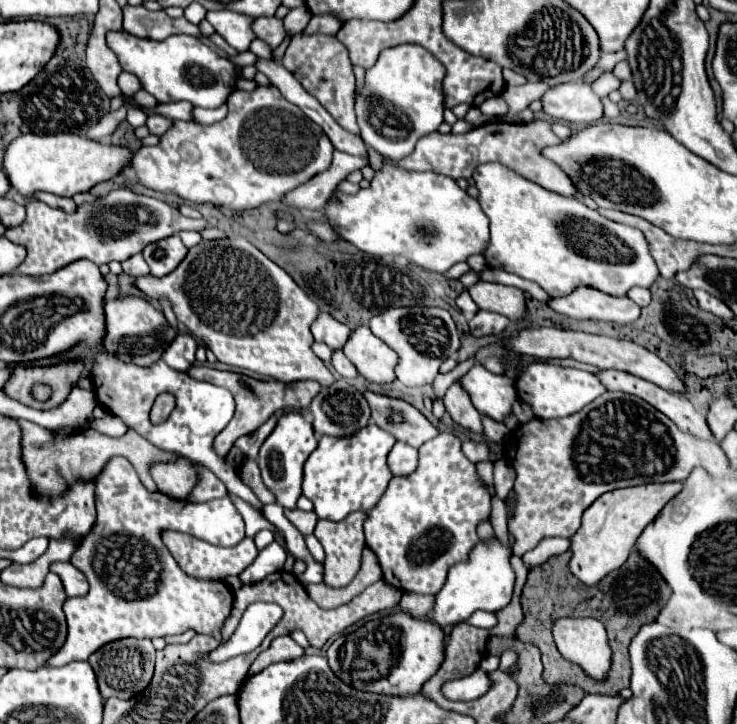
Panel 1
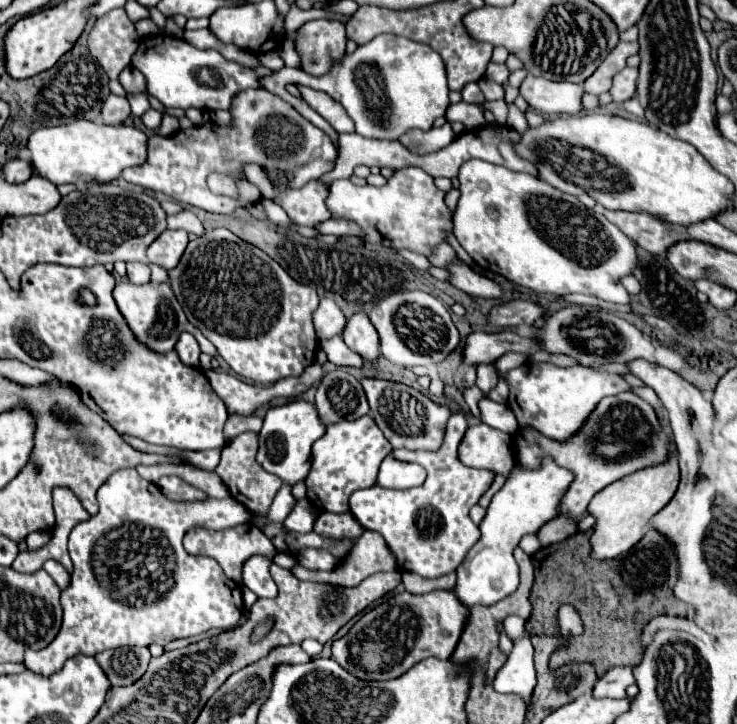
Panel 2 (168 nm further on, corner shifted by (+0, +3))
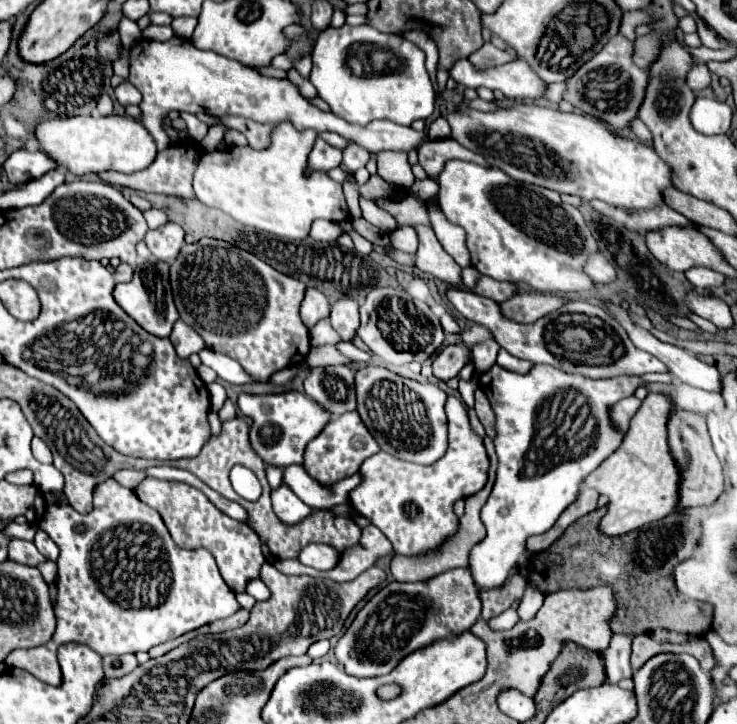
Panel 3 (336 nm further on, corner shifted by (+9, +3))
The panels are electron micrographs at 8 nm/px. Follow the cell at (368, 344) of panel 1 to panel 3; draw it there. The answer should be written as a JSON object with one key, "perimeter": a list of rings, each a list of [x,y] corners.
{"perimeter":[[[340,298],[330,306],[330,324],[342,336],[342,340],[350,340],[360,326],[358,318],[358,302],[350,298]]]}

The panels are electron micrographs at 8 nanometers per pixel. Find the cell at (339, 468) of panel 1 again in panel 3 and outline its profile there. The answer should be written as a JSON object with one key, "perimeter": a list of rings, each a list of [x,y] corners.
{"perimeter":[[[344,412],[336,418],[332,418],[326,424],[324,432],[320,432],[320,436],[316,436],[316,440],[312,440],[312,444],[308,444],[308,452],[304,454],[304,468],[320,484],[330,486],[346,476],[356,474],[360,470],[360,464],[366,458],[374,456],[378,450],[380,448],[378,448],[376,440],[372,438],[372,434],[364,426],[364,422],[360,420],[358,412]]]}

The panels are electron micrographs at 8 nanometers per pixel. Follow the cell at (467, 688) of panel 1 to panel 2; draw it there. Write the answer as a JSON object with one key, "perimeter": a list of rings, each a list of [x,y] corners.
{"perimeter":[[[529,634],[513,644],[513,652],[507,662],[497,670],[493,680],[495,692],[501,694],[519,694],[525,704],[531,700],[531,692],[535,688],[535,668],[533,668],[533,646],[529,642]]]}

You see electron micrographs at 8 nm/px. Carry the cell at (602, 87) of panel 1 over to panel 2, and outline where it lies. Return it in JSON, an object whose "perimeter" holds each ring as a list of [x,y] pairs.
{"perimeter":[[[623,68],[613,78],[613,88],[611,88],[613,102],[621,104],[623,100],[631,98],[635,94],[635,82],[637,82],[637,68]]]}

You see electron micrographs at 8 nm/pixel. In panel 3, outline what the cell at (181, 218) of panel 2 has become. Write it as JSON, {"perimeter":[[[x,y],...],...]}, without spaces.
{"perimeter":[[[150,208],[150,210],[144,210],[144,220],[148,222],[150,228],[160,228],[168,222],[166,214],[162,210],[156,210],[156,208]]]}

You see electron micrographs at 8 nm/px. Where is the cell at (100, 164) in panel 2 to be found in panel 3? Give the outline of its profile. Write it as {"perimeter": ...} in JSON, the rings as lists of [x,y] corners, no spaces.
{"perimeter":[[[74,116],[74,118],[56,118],[46,120],[36,128],[36,138],[42,144],[42,150],[48,156],[56,158],[58,164],[64,164],[72,174],[82,176],[88,172],[124,172],[132,174],[148,168],[156,158],[156,142],[150,132],[142,126],[140,120],[130,116]]]}

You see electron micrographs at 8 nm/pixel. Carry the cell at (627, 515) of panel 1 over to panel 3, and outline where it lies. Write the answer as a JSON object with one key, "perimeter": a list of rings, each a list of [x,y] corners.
{"perimeter":[[[648,394],[640,412],[632,418],[620,448],[588,476],[586,486],[608,496],[608,512],[600,522],[604,534],[628,534],[648,522],[662,520],[678,506],[680,470],[668,448],[668,416],[674,406],[676,404],[668,394]]]}

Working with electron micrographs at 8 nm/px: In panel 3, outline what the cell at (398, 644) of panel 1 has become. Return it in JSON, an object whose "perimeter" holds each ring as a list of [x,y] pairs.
{"perimeter":[[[454,568],[414,584],[390,582],[366,602],[352,626],[338,640],[334,652],[348,674],[364,678],[382,676],[396,668],[398,660],[408,656],[408,652],[468,630],[480,618],[480,610],[480,590],[470,568]]]}

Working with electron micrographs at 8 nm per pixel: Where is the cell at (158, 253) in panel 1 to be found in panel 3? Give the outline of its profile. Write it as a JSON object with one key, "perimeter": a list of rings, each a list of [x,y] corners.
{"perimeter":[[[166,222],[162,228],[148,230],[146,244],[158,260],[172,262],[184,244],[184,230],[174,222]]]}

